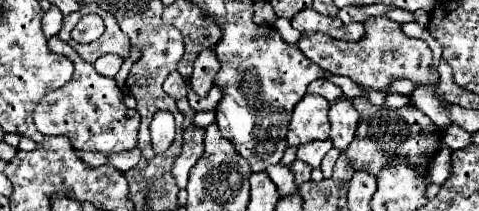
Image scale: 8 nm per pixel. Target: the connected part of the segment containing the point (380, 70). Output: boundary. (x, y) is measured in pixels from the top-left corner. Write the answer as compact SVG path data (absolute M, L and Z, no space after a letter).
M367 18L363 22L365 36L359 42L341 42L321 32L303 32L297 48L323 70L339 76L347 76L367 90L387 90L393 80L407 78L417 86L427 86L439 80L439 72L431 70L433 54L425 40L409 38L401 26L387 18Z

